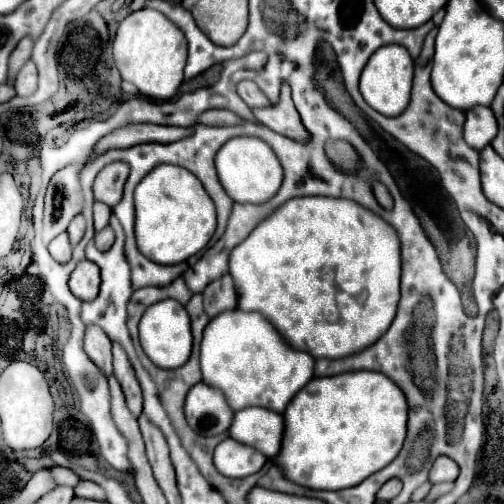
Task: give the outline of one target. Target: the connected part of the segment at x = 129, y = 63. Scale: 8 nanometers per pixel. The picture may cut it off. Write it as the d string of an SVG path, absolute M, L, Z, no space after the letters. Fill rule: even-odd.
M142 8L128 14L118 26L114 38L114 64L124 82L132 82L140 94L152 100L170 100L180 84L186 66L186 38L184 34L158 10Z

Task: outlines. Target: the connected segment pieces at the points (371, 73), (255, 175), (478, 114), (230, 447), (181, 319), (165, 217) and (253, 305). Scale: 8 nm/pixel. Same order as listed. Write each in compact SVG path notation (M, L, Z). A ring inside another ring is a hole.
M388 44L384 48L378 48L370 60L366 62L362 74L360 74L360 92L364 100L380 114L384 116L398 116L410 100L410 88L412 88L412 70L414 60L410 58L408 50L400 44Z
M232 138L216 154L216 174L226 194L238 204L264 204L282 184L282 166L272 148L260 138Z
M476 106L476 108L466 112L464 140L468 142L468 146L472 146L474 150L480 152L484 146L488 146L492 142L496 132L498 132L496 118L494 118L490 108Z
M232 438L222 440L214 450L214 466L228 478L244 478L258 472L266 462L266 456L258 450L240 444Z
M162 300L152 304L138 326L142 350L156 362L156 366L164 366L164 370L178 368L184 364L192 352L192 332L190 332L190 318L186 308L176 300Z
M174 164L156 166L134 190L136 244L156 264L178 264L202 250L216 230L214 202L200 180L186 168Z
M304 196L304 198L292 198L284 202L274 214L264 218L252 234L240 242L232 254L230 254L230 276L234 280L234 288L238 292L238 310L244 312L260 312L284 338L284 342L296 350L308 352L312 358L346 358L352 354L358 354L372 346L392 324L394 314L396 314L396 304L400 300L400 242L396 232L392 230L390 224L380 220L376 214L370 210L358 206L352 200L342 200L342 198L326 198L326 196Z

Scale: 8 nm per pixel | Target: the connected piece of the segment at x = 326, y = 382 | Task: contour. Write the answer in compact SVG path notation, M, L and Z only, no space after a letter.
M344 372L328 378L312 378L284 410L282 448L272 458L284 478L312 490L342 490L360 484L370 474L388 466L400 452L406 436L406 398L402 390L380 372Z

